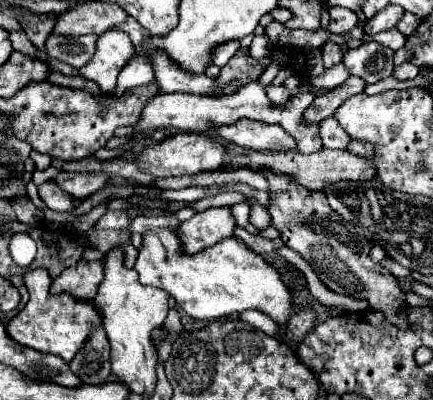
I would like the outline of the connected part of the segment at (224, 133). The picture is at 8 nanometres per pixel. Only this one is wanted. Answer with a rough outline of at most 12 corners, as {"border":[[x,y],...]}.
{"border":[[241,118],[215,134],[251,150],[295,150],[279,124]]}

